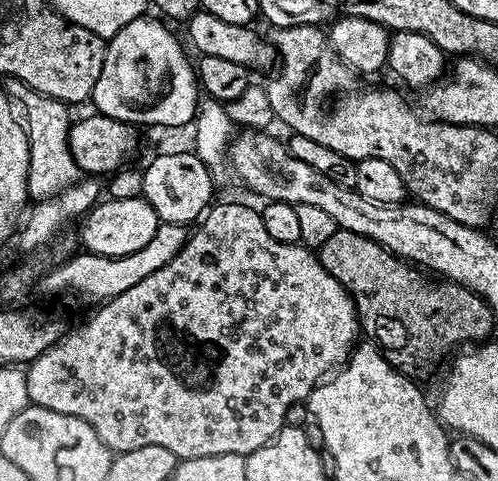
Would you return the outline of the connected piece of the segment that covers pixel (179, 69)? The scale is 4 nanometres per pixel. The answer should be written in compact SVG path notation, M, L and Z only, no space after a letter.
M141 17L130 21L130 25L126 25L114 38L107 40L102 73L94 84L90 103L91 106L96 106L93 108L101 115L133 125L145 123L145 128L148 129L154 126L183 125L195 120L197 104L202 98L197 72L192 63L188 64L179 41L163 27L165 24L159 18L156 18L157 20L148 18Z

